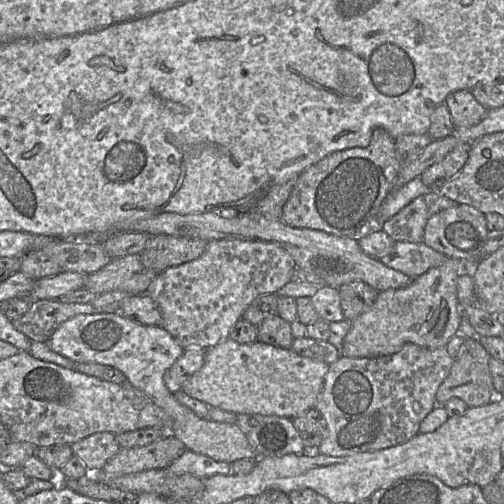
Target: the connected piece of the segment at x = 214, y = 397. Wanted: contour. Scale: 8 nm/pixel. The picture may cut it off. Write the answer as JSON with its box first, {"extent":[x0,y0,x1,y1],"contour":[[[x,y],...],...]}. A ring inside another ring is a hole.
{"extent":[181,338,329,419],"contour":[[[228,338],[205,349],[203,366],[184,381],[181,389],[209,406],[236,414],[277,415],[293,419],[315,407],[329,366],[322,361],[300,356],[291,348],[283,349],[260,341],[238,343]]]}

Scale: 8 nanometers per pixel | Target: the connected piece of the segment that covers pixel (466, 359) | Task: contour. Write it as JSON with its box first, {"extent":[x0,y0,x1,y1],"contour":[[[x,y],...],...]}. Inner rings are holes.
{"extent":[436,339,495,408],"contour":[[[465,339],[449,374],[437,389],[436,405],[444,405],[451,398],[462,400],[469,408],[491,402],[495,394],[488,366],[490,358],[478,340]]]}

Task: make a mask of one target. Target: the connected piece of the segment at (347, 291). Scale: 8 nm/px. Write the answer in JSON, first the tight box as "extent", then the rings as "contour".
{"extent":[338,281,378,321],"contour":[[[353,281],[338,287],[344,319],[353,321],[375,302],[378,291],[362,281]]]}

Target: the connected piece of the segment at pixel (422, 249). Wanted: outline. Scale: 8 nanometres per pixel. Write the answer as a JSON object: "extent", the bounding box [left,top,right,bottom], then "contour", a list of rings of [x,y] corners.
{"extent":[379,241,448,279],"contour":[[[394,241],[388,254],[379,258],[385,266],[416,279],[431,268],[441,266],[448,257],[423,242]]]}

